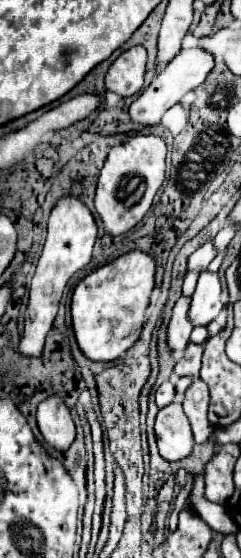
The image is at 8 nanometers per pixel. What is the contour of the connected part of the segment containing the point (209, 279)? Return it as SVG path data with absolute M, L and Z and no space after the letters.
M202 272L196 284L196 290L192 294L190 302L190 322L194 326L206 326L210 324L222 310L222 300L220 300L220 280L216 272Z

